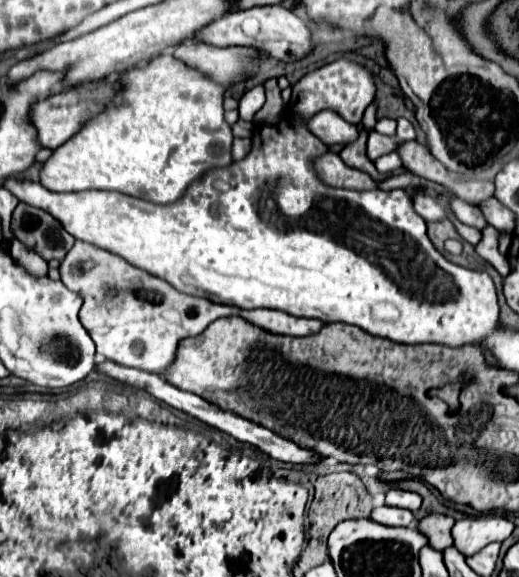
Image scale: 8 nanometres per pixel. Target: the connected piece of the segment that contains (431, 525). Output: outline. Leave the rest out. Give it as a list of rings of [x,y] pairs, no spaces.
[[[432,513],[418,523],[418,529],[420,529],[420,533],[424,533],[428,537],[430,547],[434,547],[436,551],[444,551],[452,545],[452,535],[450,535],[452,525],[454,525],[452,517]]]

